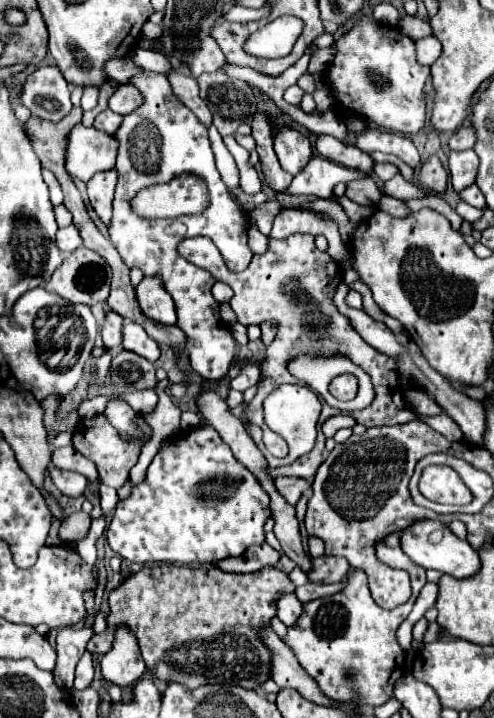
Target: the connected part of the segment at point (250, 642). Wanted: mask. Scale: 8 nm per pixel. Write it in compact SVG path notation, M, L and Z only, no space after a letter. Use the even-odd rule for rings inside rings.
M156 565L142 567L138 573L126 577L116 589L110 591L110 615L104 633L94 635L86 645L90 653L106 653L114 639L118 625L128 625L138 637L142 657L150 673L166 683L178 681L194 689L206 683L240 685L244 689L256 689L270 679L270 651L256 637L256 629L276 615L276 601L284 593L292 593L296 585L286 573L276 567L264 567L256 573L226 573L222 569L194 569L186 565Z

